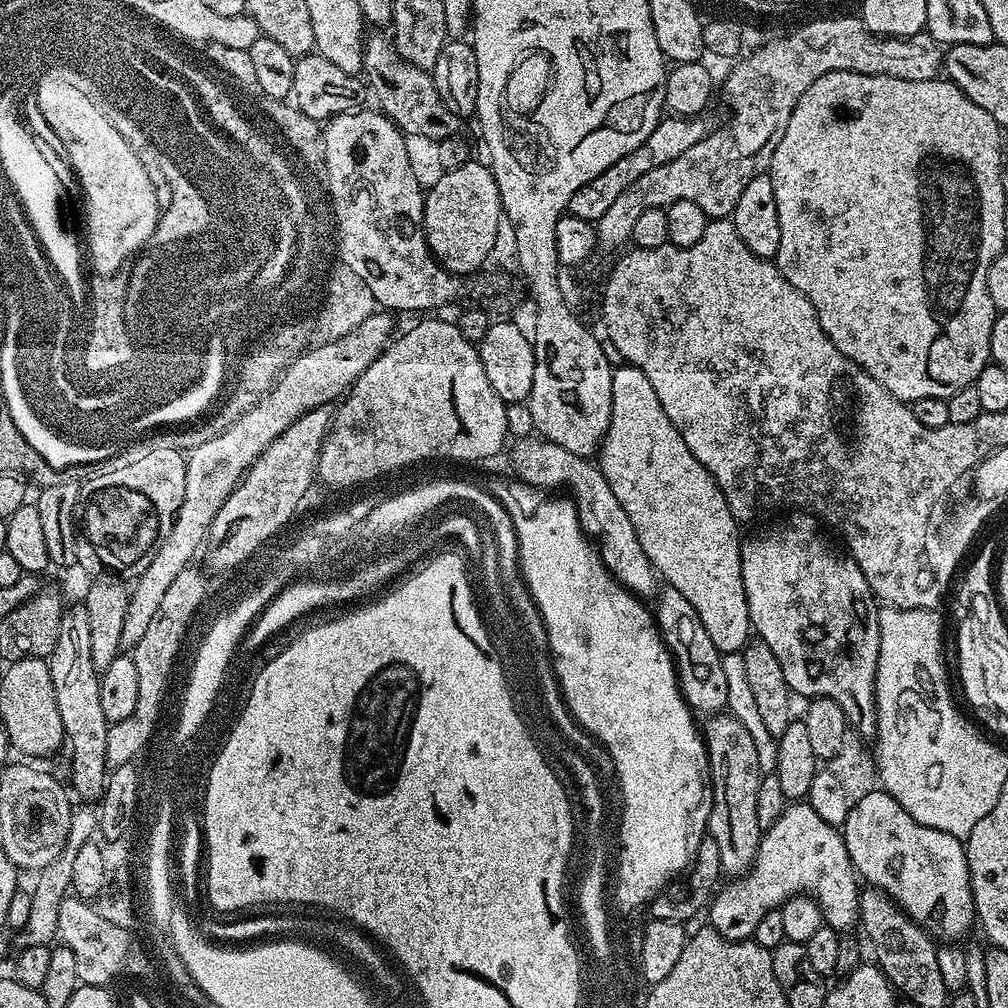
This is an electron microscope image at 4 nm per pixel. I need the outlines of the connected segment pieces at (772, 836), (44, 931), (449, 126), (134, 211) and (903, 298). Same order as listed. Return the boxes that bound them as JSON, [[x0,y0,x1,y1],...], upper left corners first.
[[706,802,862,940],[19,806,98,949],[363,35,462,140],[40,82,161,278],[766,72,1006,400]]

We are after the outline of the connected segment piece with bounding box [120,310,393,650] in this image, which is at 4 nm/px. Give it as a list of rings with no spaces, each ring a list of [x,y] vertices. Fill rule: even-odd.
[[[377,310],[366,318],[357,329],[350,329],[337,335],[329,345],[318,350],[310,350],[302,354],[291,366],[288,375],[284,376],[285,384],[281,384],[278,393],[273,393],[268,399],[263,399],[251,411],[234,422],[218,438],[210,438],[210,442],[202,442],[202,446],[191,449],[186,456],[186,494],[182,494],[182,506],[172,523],[166,542],[154,554],[154,562],[146,566],[144,573],[135,577],[128,597],[126,623],[122,626],[121,649],[135,648],[138,638],[146,634],[146,626],[150,626],[150,618],[158,610],[158,602],[170,590],[174,578],[182,574],[182,570],[193,563],[200,543],[208,540],[208,531],[226,498],[236,488],[245,472],[252,467],[256,459],[302,414],[315,408],[323,408],[339,401],[348,389],[356,383],[370,366],[379,358],[390,343],[393,317],[387,311]],[[389,335],[389,336],[388,336]],[[333,400],[333,402],[331,401]]]

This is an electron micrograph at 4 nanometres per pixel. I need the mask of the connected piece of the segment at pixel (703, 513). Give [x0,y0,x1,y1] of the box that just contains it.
[598,362,752,654]

